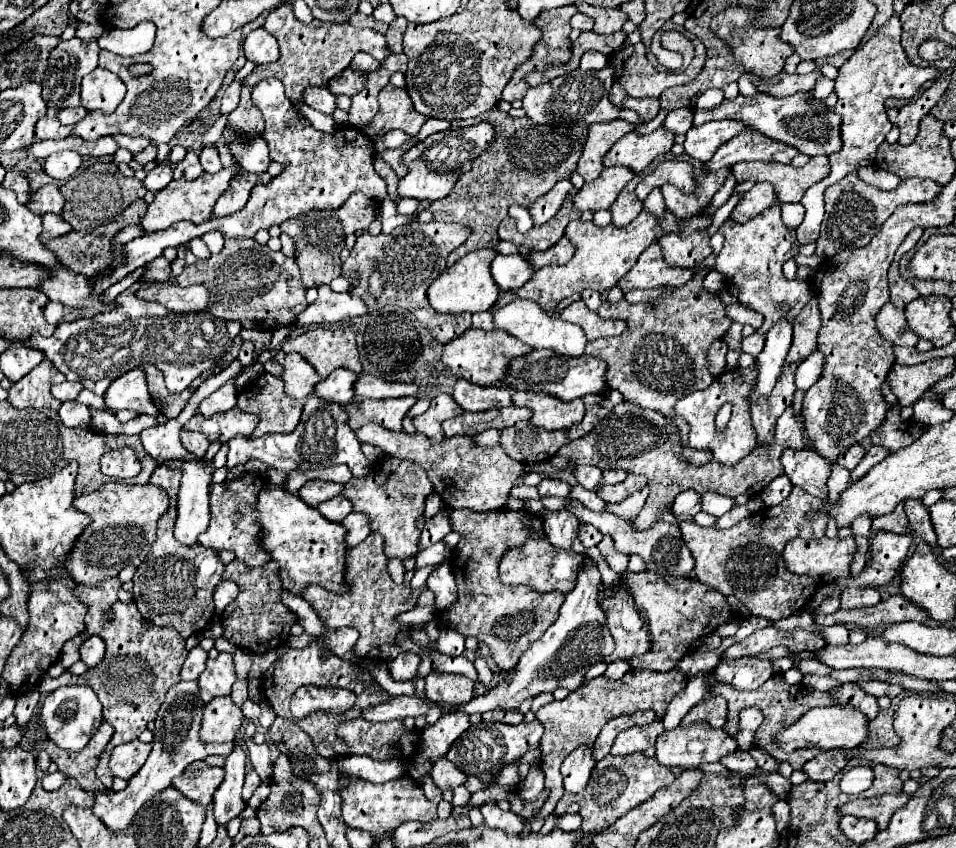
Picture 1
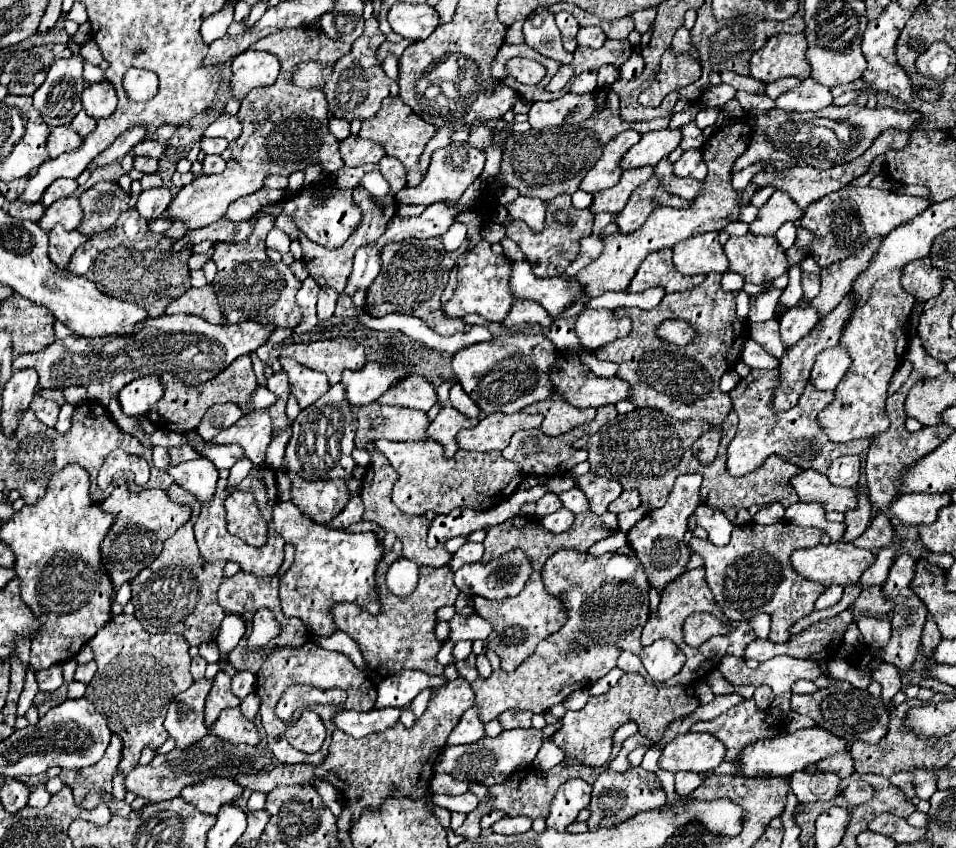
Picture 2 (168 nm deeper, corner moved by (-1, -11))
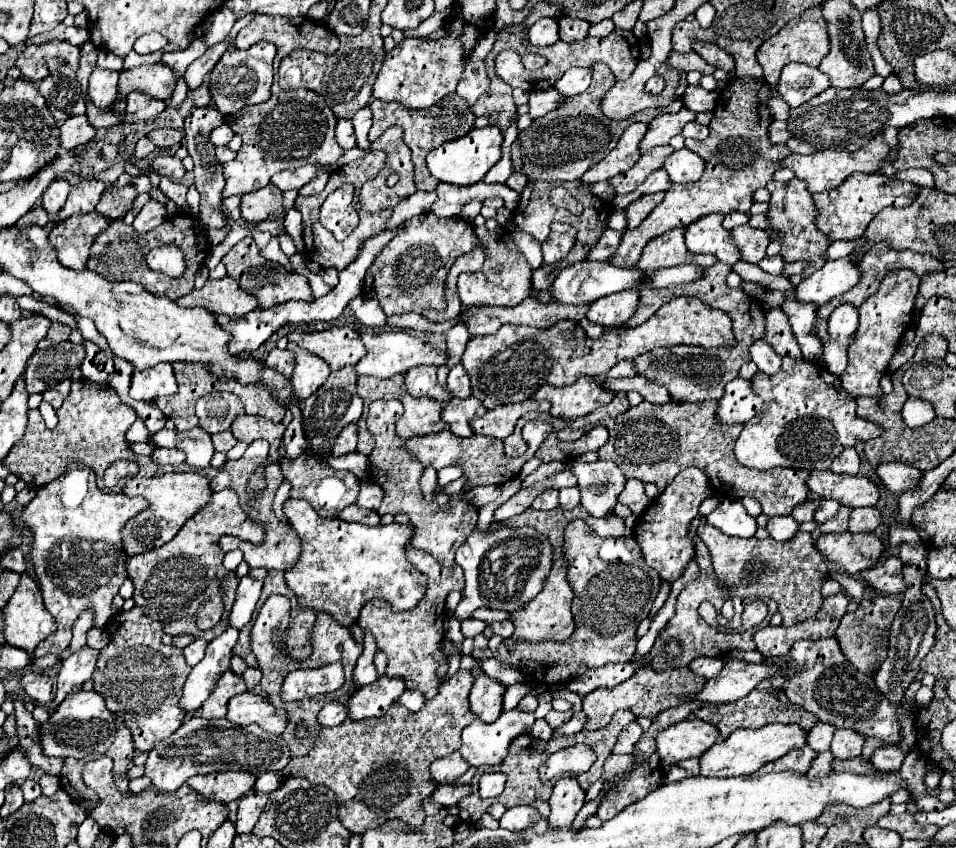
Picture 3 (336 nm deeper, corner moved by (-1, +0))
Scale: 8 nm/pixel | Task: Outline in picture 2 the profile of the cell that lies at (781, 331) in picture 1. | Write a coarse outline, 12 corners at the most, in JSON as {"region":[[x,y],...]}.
{"region":[[793,307],[781,317],[781,341],[793,349],[819,317],[813,307]]}

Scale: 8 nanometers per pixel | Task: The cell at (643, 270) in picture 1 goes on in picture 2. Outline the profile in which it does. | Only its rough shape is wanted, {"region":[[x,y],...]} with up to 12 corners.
{"region":[[671,251],[649,255],[629,293],[663,287],[665,293],[697,287],[705,275],[681,275]]}

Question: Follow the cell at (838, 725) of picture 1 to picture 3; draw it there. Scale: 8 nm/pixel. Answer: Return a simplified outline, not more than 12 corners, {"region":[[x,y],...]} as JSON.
{"region":[[795,724],[735,730],[699,756],[699,776],[749,776],[805,746]]}

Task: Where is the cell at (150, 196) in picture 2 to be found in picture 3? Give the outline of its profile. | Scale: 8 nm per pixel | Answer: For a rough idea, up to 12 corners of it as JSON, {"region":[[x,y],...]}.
{"region":[[149,202],[135,216],[139,234],[157,228],[167,218],[165,206]]}

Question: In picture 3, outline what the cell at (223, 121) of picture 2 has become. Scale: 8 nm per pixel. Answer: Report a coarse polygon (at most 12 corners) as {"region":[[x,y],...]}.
{"region":[[229,126],[211,132],[213,146],[227,146],[233,138]]}

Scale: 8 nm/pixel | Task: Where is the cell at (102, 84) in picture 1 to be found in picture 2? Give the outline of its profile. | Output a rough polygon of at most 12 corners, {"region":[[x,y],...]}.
{"region":[[109,81],[83,89],[83,109],[93,119],[115,113],[117,95]]}

